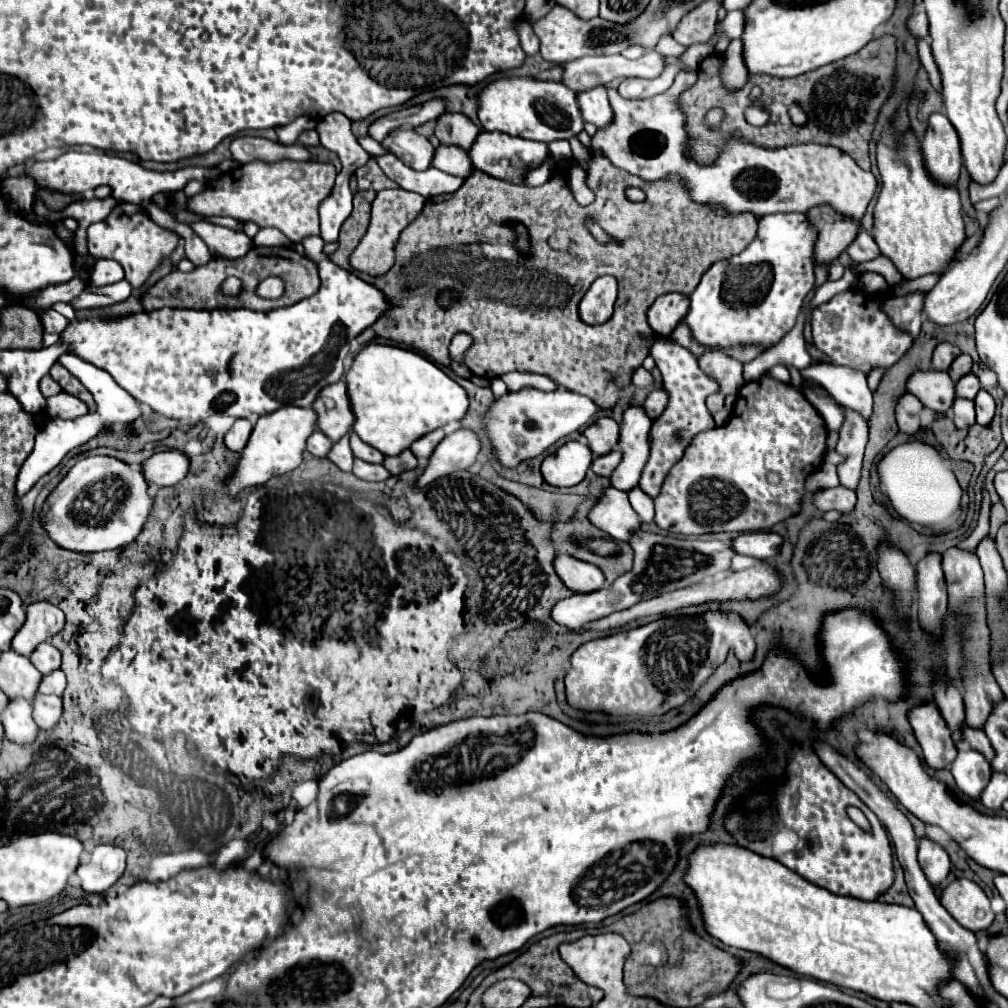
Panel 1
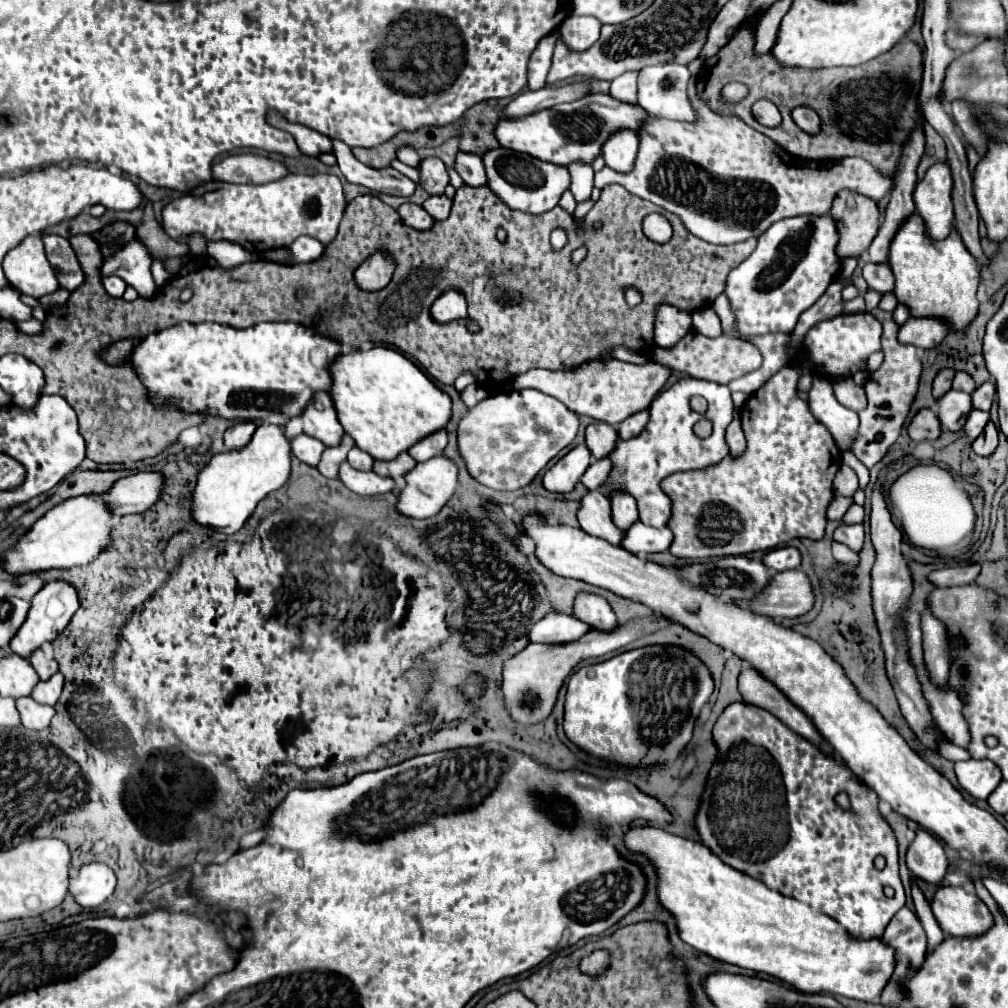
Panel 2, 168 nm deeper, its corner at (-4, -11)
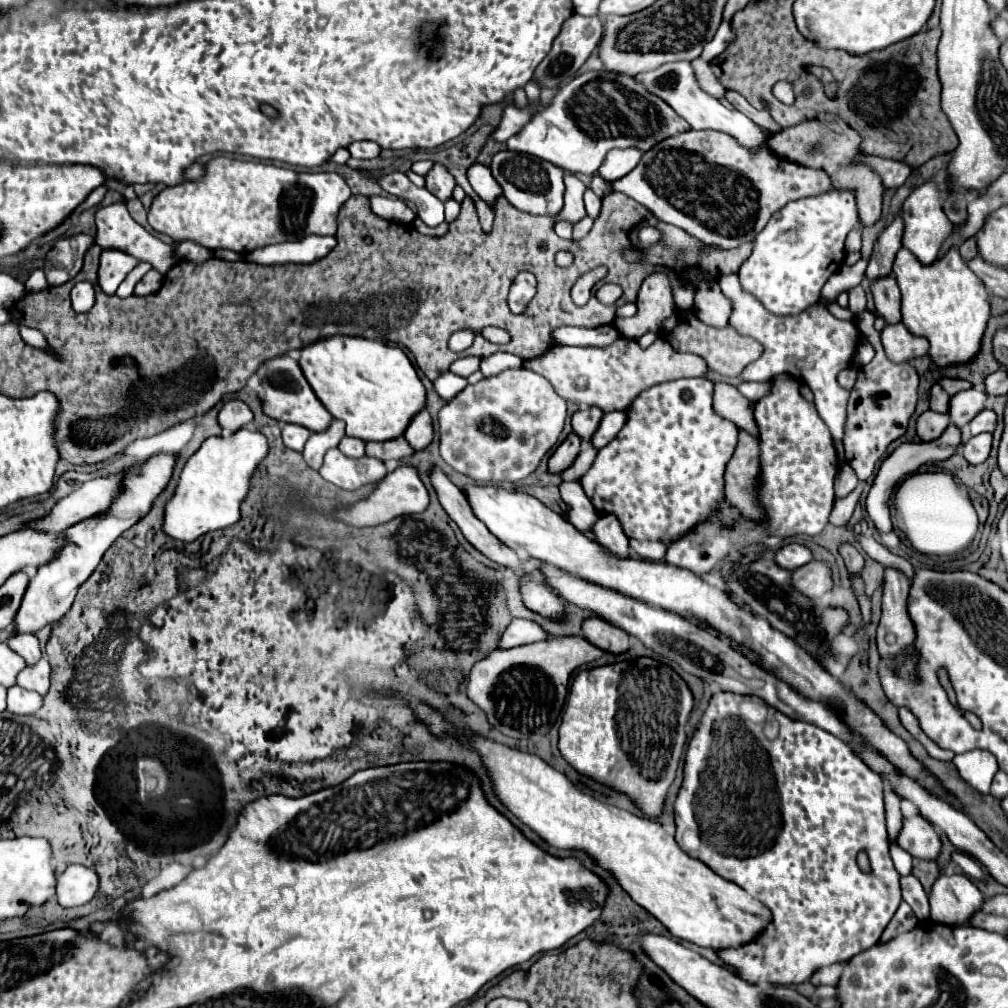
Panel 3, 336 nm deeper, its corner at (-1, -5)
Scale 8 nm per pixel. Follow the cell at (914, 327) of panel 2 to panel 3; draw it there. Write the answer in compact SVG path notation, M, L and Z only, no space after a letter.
M903 323L885 325L885 329L881 331L881 343L887 357L893 359L893 363L905 363L923 357L929 349L927 339L911 335Z

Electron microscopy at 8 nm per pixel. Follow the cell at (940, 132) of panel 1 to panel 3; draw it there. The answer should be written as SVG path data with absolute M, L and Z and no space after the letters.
M925 181L921 187L917 187L903 203L903 211L901 211L901 219L903 219L903 247L909 249L919 263L923 265L931 265L937 259L939 247L945 241L945 237L951 233L951 221L947 219L947 215L943 213L941 207L941 191L933 181Z

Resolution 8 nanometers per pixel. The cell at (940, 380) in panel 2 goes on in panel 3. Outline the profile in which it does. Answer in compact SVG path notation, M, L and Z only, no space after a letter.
M935 383L933 385L933 389L931 389L931 411L935 411L935 413L947 413L949 411L949 395L941 389L941 385L939 383Z

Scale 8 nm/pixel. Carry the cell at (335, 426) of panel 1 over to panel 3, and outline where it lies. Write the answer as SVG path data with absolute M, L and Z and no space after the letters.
M291 355L271 359L271 363L267 365L267 377L261 381L261 387L263 387L263 395L259 399L263 403L263 413L267 417L283 421L283 423L303 425L309 431L323 431L331 423L329 411L315 397L315 393L311 391L311 385L307 383L297 359L293 359Z

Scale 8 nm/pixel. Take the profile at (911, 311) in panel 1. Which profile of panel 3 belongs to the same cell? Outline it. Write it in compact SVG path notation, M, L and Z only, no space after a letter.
M867 311L857 315L859 331L861 335L875 347L875 357L869 365L859 369L859 377L855 387L851 389L851 397L847 403L847 425L843 433L843 447L845 447L845 459L857 473L859 481L867 481L877 461L887 451L889 443L903 437L909 425L911 415L915 413L917 405L917 385L919 375L911 363L891 363L883 351L883 345L879 341L879 333L873 329L875 317Z

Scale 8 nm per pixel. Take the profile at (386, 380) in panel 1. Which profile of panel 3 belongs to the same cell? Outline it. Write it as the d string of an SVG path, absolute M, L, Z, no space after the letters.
M331 335L303 347L299 367L325 409L335 419L345 421L349 437L363 441L395 439L403 435L413 415L425 407L425 387L399 347L363 337Z

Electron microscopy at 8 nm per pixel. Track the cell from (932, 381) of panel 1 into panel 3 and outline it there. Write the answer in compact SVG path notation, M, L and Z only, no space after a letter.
M967 389L951 397L949 417L957 427L965 427L983 407L987 407L987 393L977 389Z

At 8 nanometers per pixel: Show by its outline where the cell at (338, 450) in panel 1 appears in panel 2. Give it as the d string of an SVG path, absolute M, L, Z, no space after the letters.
M344 435L342 437L342 443L338 447L328 447L326 453L322 455L322 461L318 463L318 471L324 475L324 477L330 477L330 479L338 479L338 469L342 465L342 461L346 461L348 457L348 451L354 447L354 441L352 437Z

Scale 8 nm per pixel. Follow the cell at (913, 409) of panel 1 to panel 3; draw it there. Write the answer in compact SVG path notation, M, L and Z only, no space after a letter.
M925 411L917 419L917 435L921 437L921 441L935 441L947 429L947 425L949 425L949 415Z

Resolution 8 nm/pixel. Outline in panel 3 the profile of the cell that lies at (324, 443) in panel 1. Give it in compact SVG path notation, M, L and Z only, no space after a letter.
M285 425L281 431L285 447L289 447L293 451L303 451L303 445L309 439L309 435L311 435L311 431L301 425Z

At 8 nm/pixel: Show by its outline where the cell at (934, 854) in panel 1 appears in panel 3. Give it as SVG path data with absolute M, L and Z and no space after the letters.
M921 815L903 819L903 827L897 835L897 843L917 859L935 861L941 851L939 835L935 833L933 825L927 823L927 819L923 819Z

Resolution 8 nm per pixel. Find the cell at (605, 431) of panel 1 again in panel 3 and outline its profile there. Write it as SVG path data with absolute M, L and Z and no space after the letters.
M599 407L579 409L579 411L575 411L573 417L571 417L573 431L575 431L583 441L589 441L591 435L595 433L595 429L597 429L601 417L603 417L603 411L599 411Z

